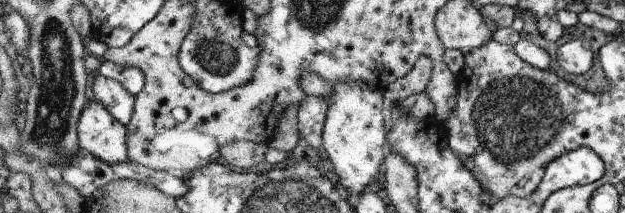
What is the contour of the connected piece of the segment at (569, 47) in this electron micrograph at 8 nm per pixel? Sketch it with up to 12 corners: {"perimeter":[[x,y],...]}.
{"perimeter":[[578,38],[557,49],[564,71],[582,76],[592,67],[592,42]]}

